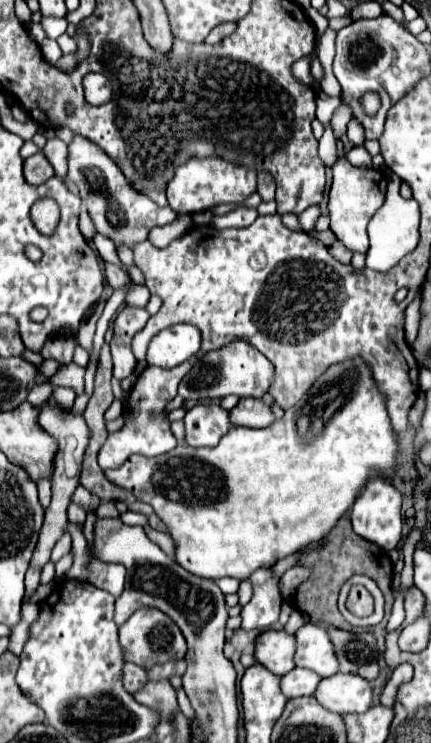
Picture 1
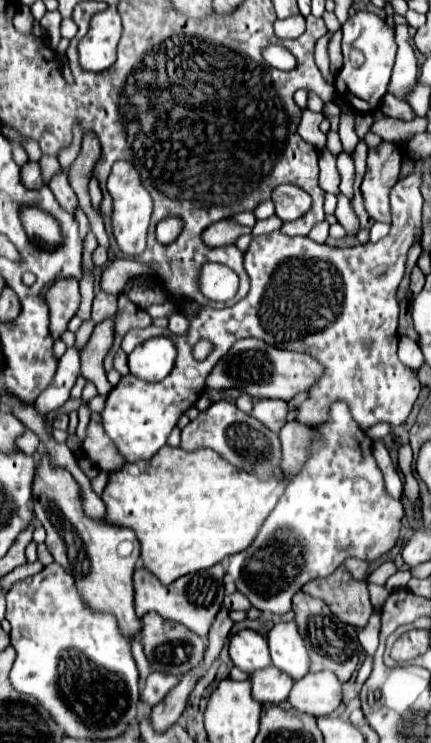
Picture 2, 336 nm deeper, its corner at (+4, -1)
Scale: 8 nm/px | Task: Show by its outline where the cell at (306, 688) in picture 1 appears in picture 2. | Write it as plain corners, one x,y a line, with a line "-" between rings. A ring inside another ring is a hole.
276,666
256,670
254,674
248,676
248,680
252,684
252,698
260,704
284,702
294,684
294,680

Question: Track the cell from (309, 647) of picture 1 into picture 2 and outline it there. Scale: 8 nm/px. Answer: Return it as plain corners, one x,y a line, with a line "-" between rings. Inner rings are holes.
278,622
266,636
270,646
272,664
286,674
290,674
294,680
304,678
310,668
308,650
302,642
294,622

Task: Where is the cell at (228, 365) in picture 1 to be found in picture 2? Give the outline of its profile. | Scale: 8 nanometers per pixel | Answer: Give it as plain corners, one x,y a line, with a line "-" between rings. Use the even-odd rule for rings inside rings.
246,338
238,340
230,352
214,366
206,380
206,388
222,388
222,390
240,390
250,394
252,398
282,398
292,400
298,392
314,386
324,374
324,366
304,352
290,352
274,348
262,340

